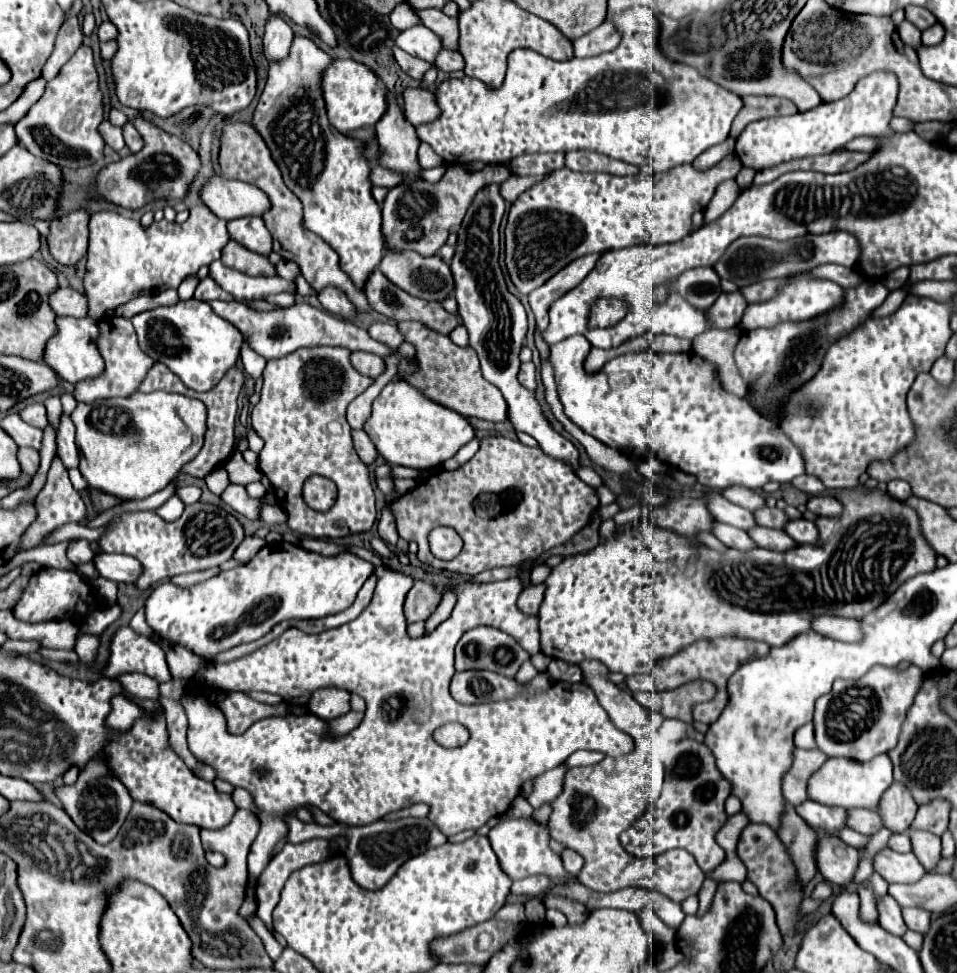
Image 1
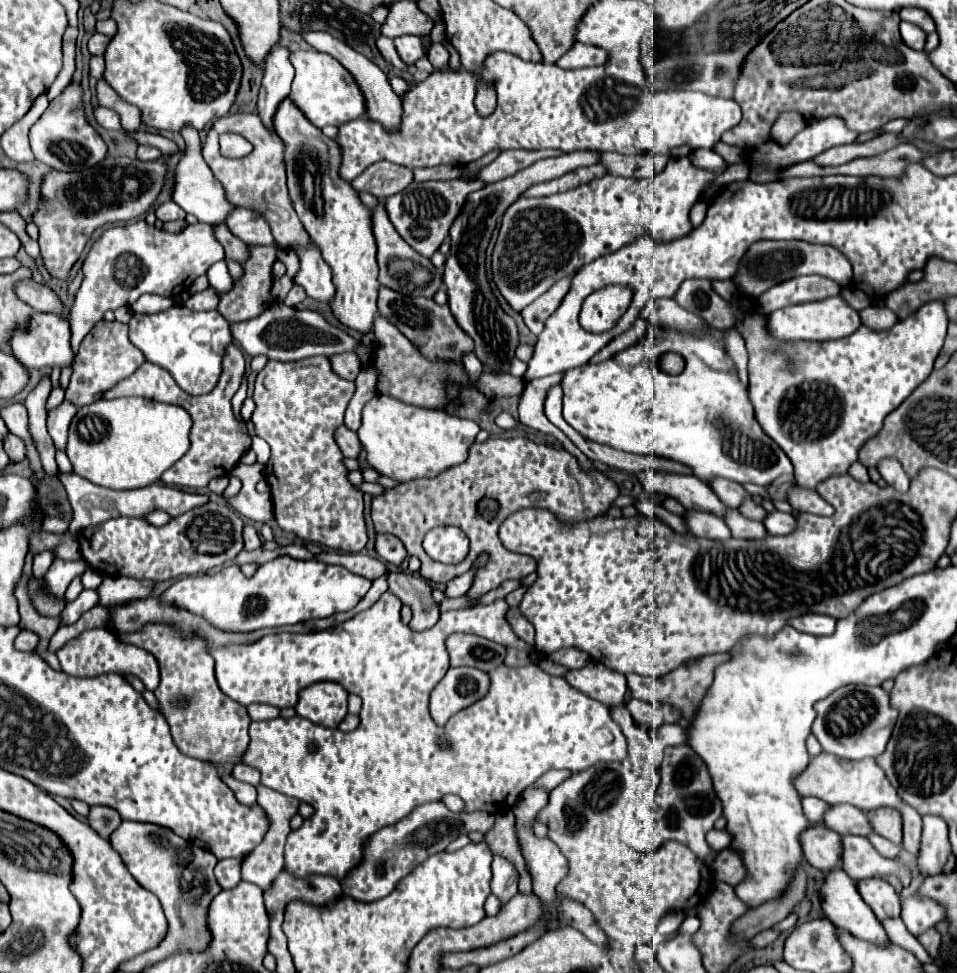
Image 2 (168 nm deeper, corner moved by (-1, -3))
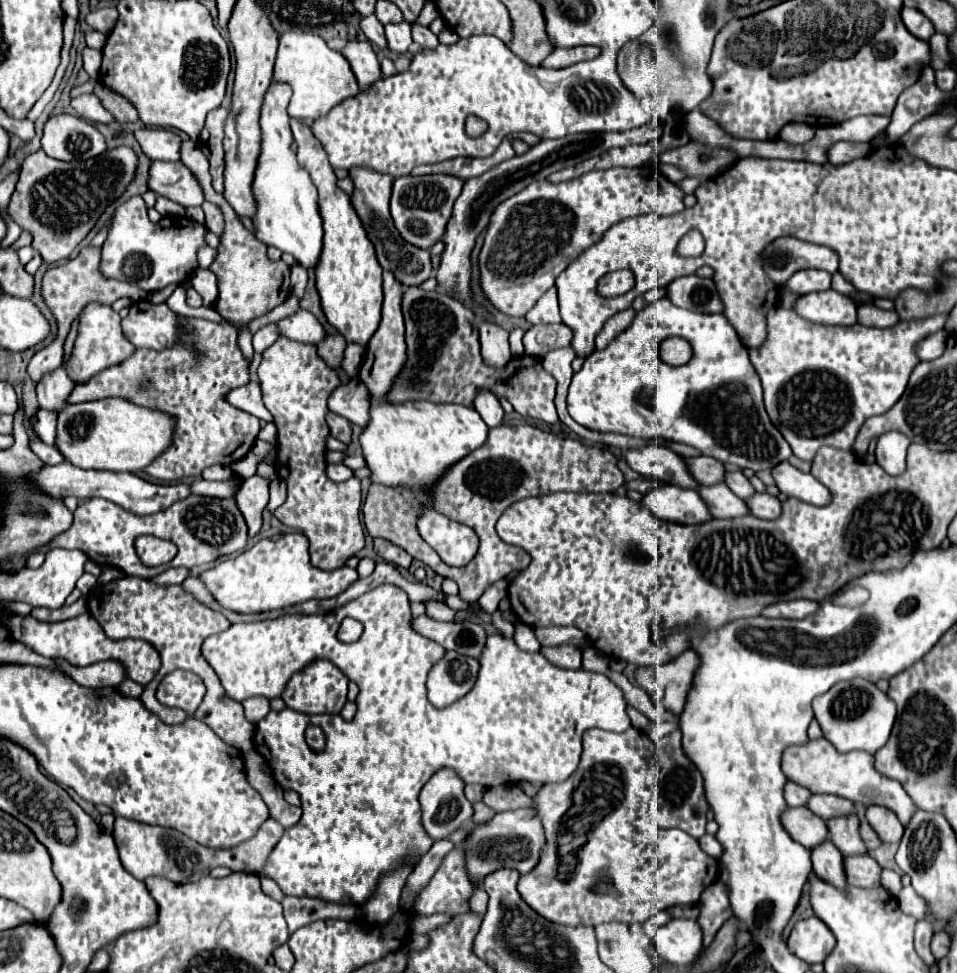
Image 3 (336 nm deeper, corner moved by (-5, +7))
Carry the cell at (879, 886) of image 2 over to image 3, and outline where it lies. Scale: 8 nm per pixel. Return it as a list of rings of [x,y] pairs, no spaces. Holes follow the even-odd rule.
[[[870,855],[844,857],[844,875],[856,887],[880,887],[880,865]]]

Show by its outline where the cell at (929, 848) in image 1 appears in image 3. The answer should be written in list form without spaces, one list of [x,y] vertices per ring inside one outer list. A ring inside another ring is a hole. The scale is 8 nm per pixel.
[[[814,739],[814,741],[806,741],[804,745],[786,747],[782,753],[782,771],[790,781],[804,785],[812,793],[832,793],[850,799],[854,803],[888,807],[898,815],[902,825],[906,825],[912,817],[912,811],[916,811],[914,801],[908,797],[908,793],[896,779],[876,773],[874,755],[862,751],[838,753],[832,747],[832,743],[826,739]]]

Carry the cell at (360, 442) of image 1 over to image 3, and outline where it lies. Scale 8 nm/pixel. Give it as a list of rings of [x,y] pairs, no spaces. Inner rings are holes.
[[[328,413],[326,415],[326,423],[330,427],[330,435],[336,437],[338,441],[342,443],[350,443],[350,437],[352,437],[352,427],[350,427],[350,421],[340,417],[340,415],[334,415],[334,413]]]

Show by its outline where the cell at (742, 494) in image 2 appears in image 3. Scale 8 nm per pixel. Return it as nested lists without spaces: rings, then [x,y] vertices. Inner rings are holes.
[[[700,455],[700,457],[688,457],[688,473],[692,473],[692,477],[696,477],[696,481],[700,485],[714,485],[714,483],[722,483],[724,481],[724,465],[712,457]]]

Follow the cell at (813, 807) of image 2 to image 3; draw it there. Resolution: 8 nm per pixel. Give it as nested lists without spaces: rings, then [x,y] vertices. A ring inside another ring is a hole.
[[[788,781],[788,783],[784,785],[784,799],[786,799],[786,803],[788,803],[790,807],[802,807],[802,805],[806,805],[810,795],[812,795],[812,793],[810,793],[808,789],[804,789],[804,787],[800,787],[800,785],[792,783],[792,781]]]

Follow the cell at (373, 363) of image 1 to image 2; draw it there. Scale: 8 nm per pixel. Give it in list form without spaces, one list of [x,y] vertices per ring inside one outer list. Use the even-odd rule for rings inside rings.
[[[344,353],[344,355],[334,355],[332,357],[332,369],[336,371],[336,375],[340,375],[342,379],[354,381],[362,369],[360,359],[356,353]]]

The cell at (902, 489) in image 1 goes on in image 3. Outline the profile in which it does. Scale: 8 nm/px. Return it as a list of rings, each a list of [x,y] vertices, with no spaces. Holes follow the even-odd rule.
[[[900,431],[884,433],[878,437],[876,463],[890,475],[900,475],[906,469],[906,449],[912,441]]]

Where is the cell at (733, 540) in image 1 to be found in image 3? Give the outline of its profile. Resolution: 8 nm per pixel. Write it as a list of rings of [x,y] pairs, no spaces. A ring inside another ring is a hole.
[[[660,485],[644,495],[642,503],[664,521],[682,523],[682,525],[694,525],[712,519],[708,513],[708,507],[700,499],[700,495],[694,489],[684,489],[680,485]]]

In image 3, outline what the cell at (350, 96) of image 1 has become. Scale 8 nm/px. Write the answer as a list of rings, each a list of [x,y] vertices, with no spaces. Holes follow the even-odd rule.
[[[288,31],[280,35],[272,79],[276,83],[288,83],[292,87],[288,115],[304,121],[314,121],[316,117],[322,117],[334,105],[348,97],[354,97],[360,91],[348,59],[342,53],[332,51],[326,41],[314,33]]]

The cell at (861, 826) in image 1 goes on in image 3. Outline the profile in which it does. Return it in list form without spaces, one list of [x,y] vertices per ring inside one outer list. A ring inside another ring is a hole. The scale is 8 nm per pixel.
[[[812,795],[808,799],[808,809],[822,819],[830,819],[854,813],[854,803],[838,795]]]

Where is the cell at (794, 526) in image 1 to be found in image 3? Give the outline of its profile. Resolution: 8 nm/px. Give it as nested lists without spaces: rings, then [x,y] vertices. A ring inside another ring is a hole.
[[[754,493],[752,497],[746,499],[748,511],[760,519],[774,519],[782,511],[782,503],[778,497],[772,497],[768,493]]]

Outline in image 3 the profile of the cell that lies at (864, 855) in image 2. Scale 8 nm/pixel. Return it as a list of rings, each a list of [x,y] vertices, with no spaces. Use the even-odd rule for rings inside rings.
[[[844,815],[844,817],[832,817],[828,823],[828,837],[830,841],[840,849],[842,855],[864,855],[864,843],[858,835],[858,817],[856,815]]]

